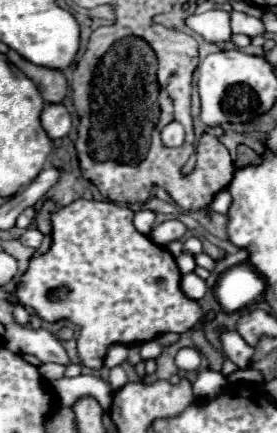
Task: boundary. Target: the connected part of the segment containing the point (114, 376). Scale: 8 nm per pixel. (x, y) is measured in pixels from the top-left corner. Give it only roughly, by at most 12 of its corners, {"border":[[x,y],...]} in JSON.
{"border":[[121,366],[111,368],[109,384],[113,390],[127,384],[127,372]]}

